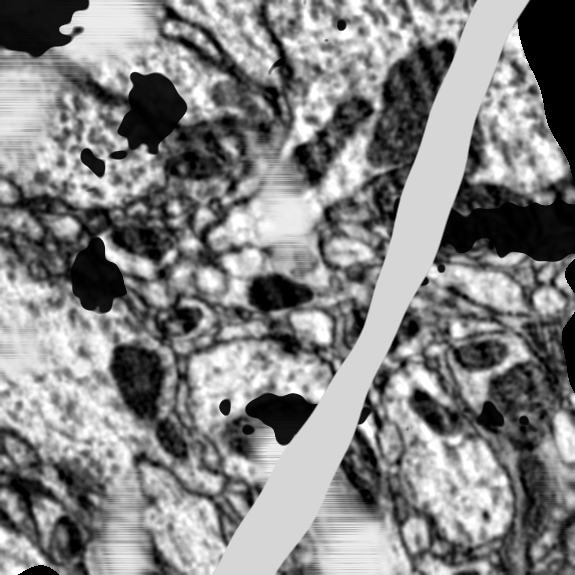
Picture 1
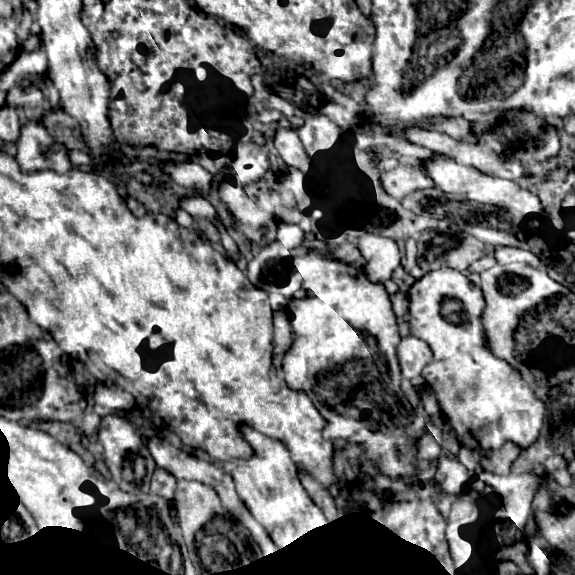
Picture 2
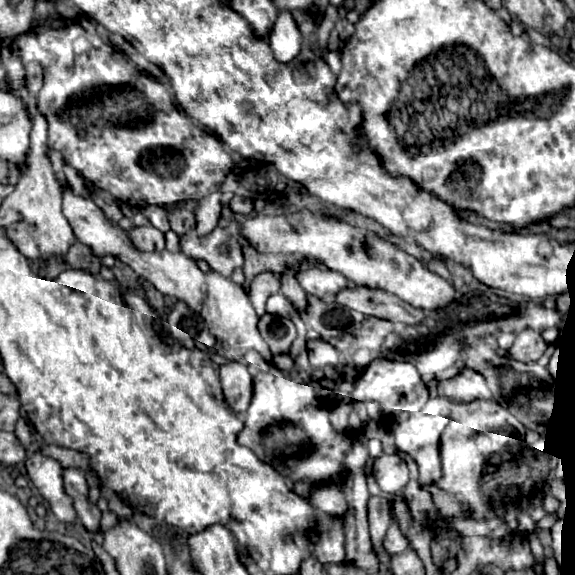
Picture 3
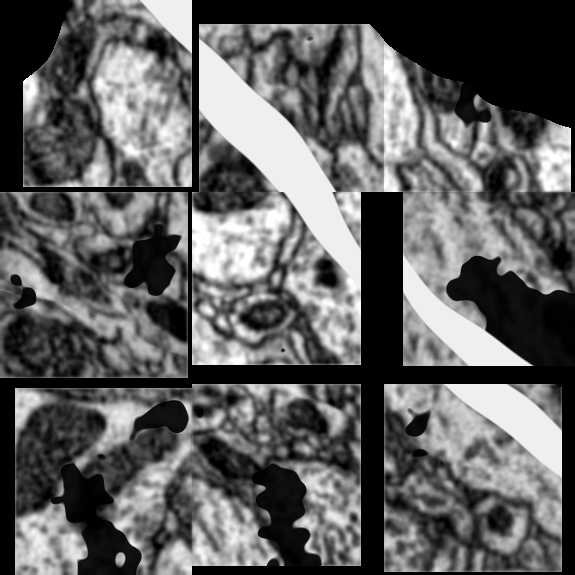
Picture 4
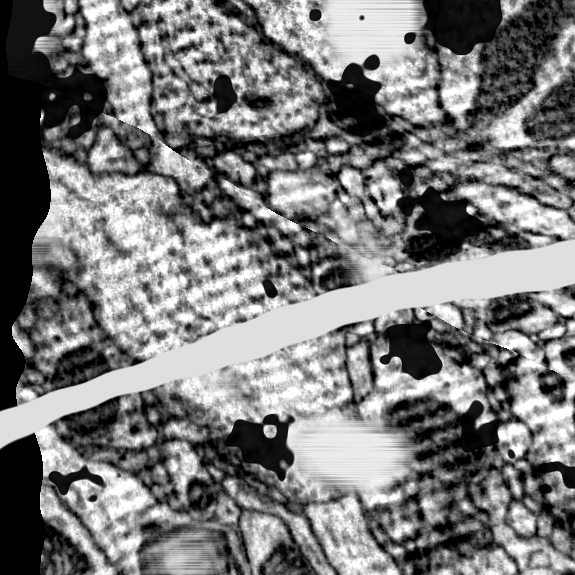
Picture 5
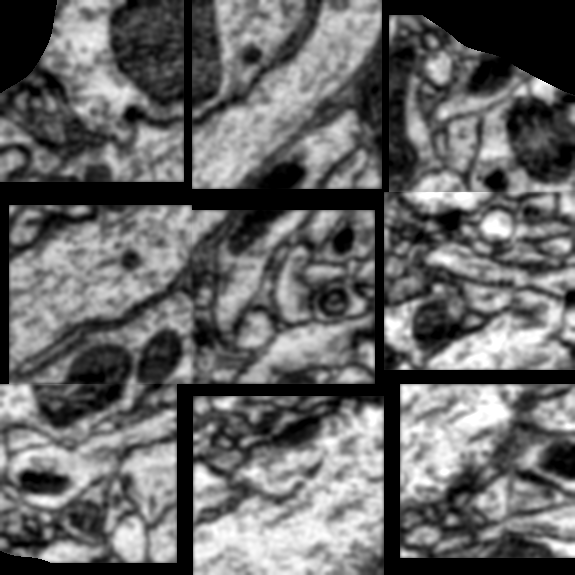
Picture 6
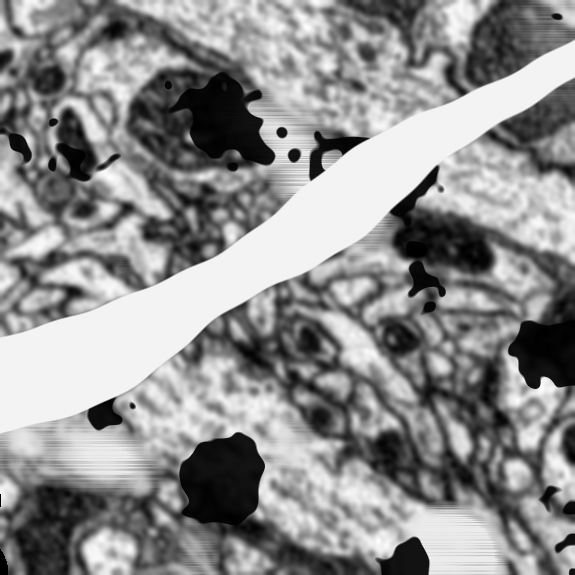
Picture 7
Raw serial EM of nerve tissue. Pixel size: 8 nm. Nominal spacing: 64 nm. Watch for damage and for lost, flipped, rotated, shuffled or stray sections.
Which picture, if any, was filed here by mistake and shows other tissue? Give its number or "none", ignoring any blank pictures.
none

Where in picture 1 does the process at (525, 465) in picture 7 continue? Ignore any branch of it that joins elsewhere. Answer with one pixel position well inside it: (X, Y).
(390, 438)

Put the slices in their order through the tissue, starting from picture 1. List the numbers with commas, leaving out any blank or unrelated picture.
1, 4, 2, 5, 3, 6, 7

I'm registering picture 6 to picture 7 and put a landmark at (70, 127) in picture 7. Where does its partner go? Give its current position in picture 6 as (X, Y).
(27, 477)

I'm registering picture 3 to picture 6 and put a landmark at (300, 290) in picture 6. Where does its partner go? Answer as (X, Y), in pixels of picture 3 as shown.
(279, 291)

